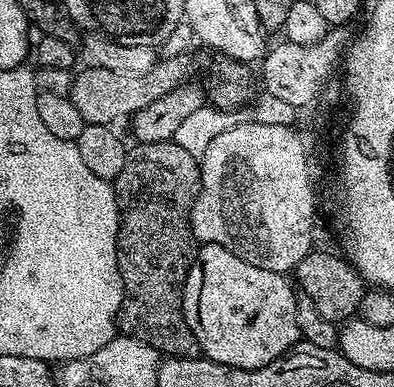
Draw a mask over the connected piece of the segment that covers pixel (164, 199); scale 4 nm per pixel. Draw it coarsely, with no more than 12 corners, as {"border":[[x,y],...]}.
{"border":[[137,144],[111,183],[120,331],[196,360],[199,160]]}

